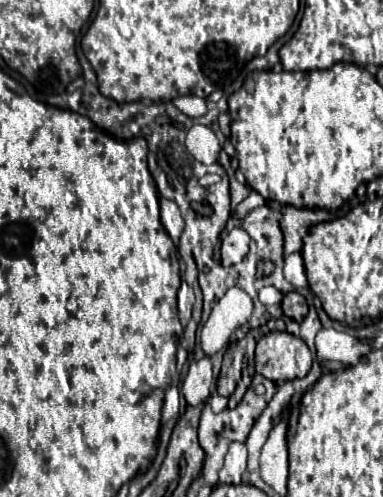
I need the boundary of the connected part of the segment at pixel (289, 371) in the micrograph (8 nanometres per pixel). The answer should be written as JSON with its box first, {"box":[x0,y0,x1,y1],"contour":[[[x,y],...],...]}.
{"box":[255,331,313,381],"contour":[[[287,331],[263,335],[255,349],[255,369],[271,381],[305,377],[313,363],[313,353],[303,339]]]}

